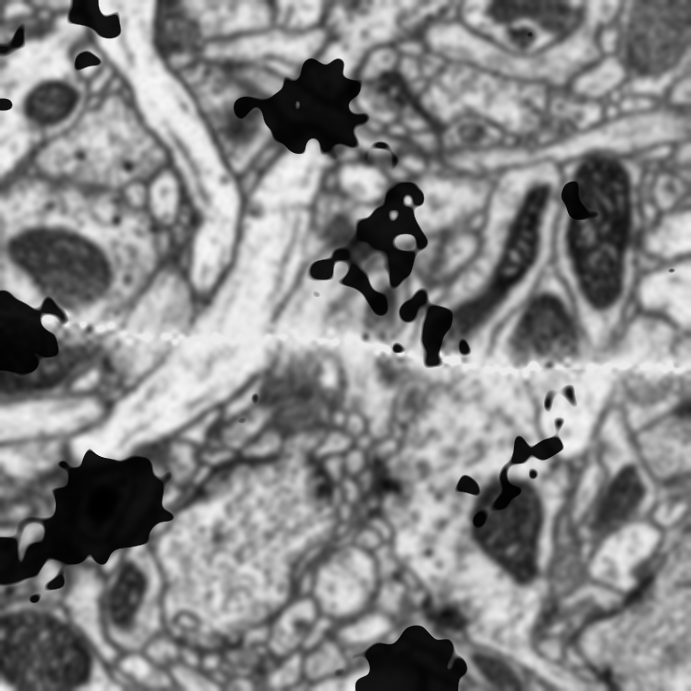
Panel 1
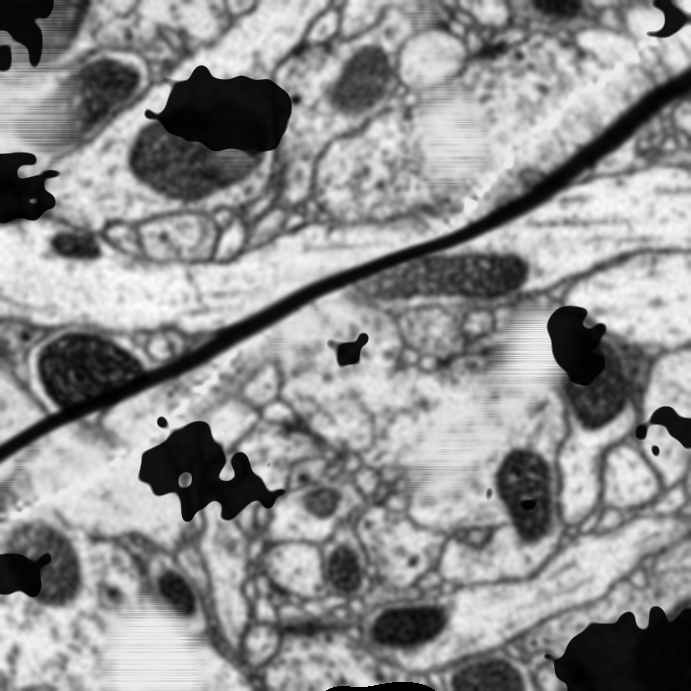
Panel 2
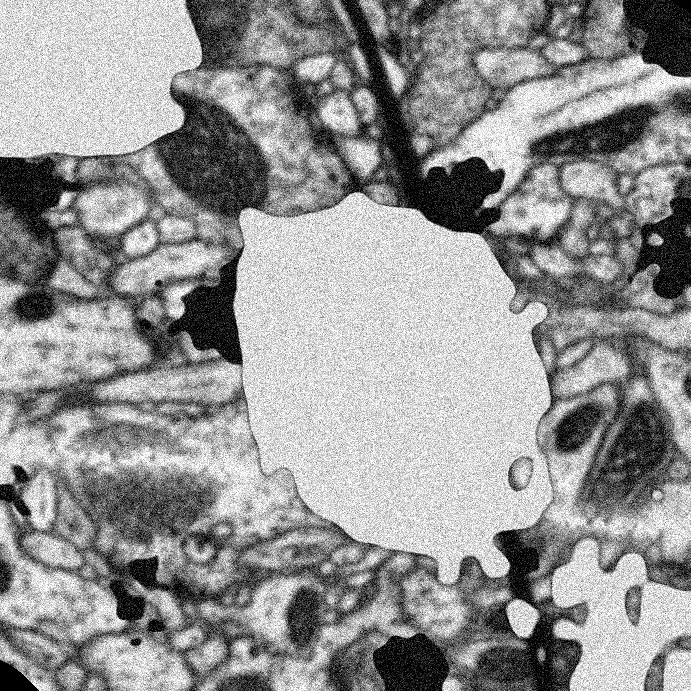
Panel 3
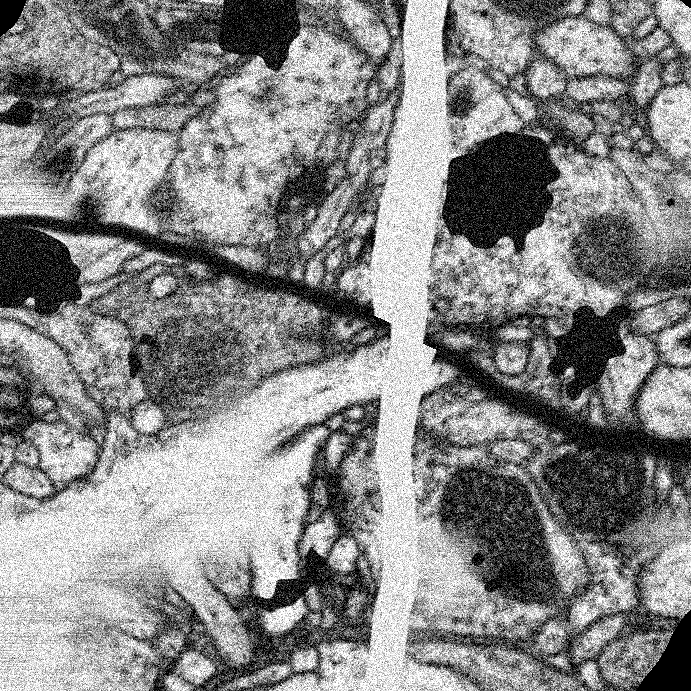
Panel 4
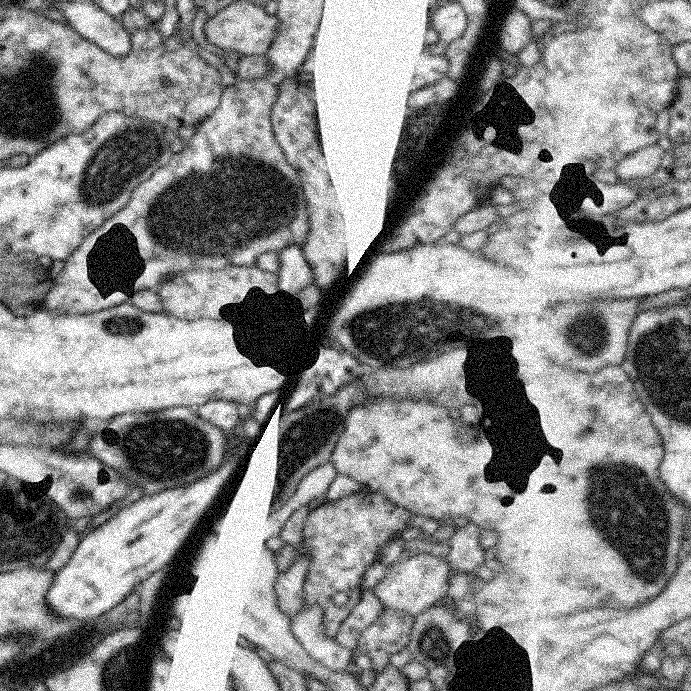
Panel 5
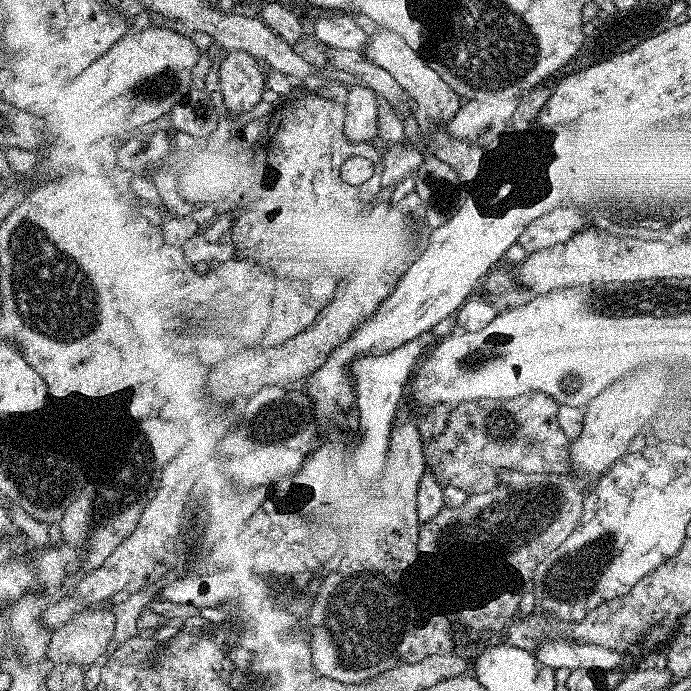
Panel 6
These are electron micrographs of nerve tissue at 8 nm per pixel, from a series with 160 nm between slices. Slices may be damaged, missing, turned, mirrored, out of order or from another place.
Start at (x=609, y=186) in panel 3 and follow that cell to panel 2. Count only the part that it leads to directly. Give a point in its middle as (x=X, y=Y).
(x=429, y=58)

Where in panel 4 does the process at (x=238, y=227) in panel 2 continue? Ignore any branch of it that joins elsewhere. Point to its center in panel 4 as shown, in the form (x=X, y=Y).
(x=320, y=537)

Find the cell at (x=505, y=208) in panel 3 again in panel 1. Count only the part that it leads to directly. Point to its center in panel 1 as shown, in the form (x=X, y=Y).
(x=381, y=101)

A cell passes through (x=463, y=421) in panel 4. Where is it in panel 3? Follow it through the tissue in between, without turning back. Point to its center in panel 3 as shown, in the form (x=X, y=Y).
(x=145, y=275)

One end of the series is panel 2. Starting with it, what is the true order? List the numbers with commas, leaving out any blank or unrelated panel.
2, 5, 6, 1, 4, 3

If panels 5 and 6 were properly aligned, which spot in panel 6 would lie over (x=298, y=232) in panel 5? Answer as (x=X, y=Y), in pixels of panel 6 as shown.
(x=428, y=517)

